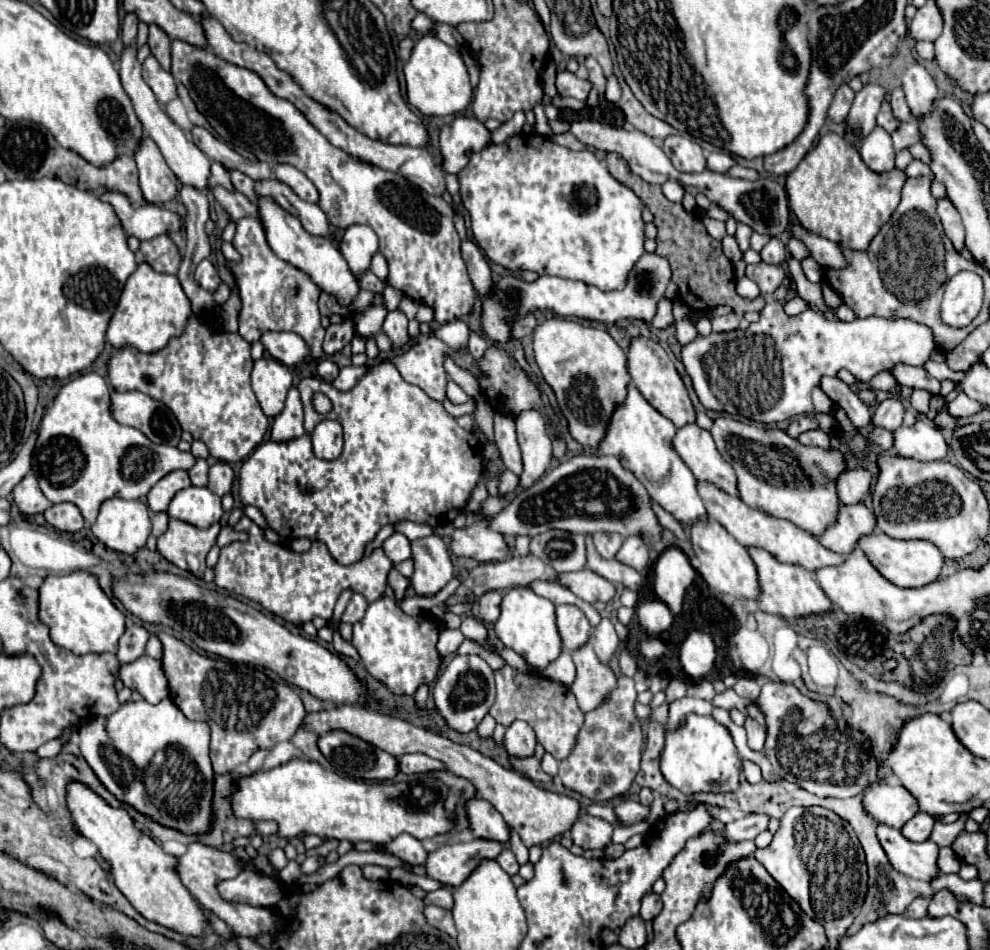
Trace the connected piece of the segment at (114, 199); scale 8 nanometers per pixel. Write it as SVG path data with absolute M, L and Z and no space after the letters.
M104 192L98 198L114 208L118 218L122 220L126 234L132 234L138 240L150 240L160 234L182 230L182 216L172 210L152 206L146 202L140 208L132 208L128 204L128 198L118 192Z

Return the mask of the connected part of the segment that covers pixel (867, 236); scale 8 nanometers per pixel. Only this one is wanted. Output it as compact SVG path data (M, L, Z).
M830 132L824 138L820 138L818 146L804 156L804 160L792 174L786 176L786 192L790 196L790 210L796 214L796 218L808 232L818 234L830 242L836 242L840 248L866 250L872 238L882 228L882 224L886 224L892 212L896 210L904 180L906 174L896 168L882 174L870 170L856 148L848 148L848 142L842 136Z

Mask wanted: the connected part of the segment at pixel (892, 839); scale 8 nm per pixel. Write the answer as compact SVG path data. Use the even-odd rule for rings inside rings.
M886 824L876 826L876 836L896 872L926 882L930 882L932 876L938 874L938 846L934 842L910 842L902 836L900 830Z

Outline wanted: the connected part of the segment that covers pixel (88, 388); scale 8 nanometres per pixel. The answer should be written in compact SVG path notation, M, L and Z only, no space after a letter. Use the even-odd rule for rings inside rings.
M96 372L76 376L60 390L42 416L32 454L32 472L44 496L54 504L76 504L88 524L96 522L104 500L144 498L160 478L174 470L190 470L194 464L196 458L190 452L152 444L140 430L112 420L110 388Z

